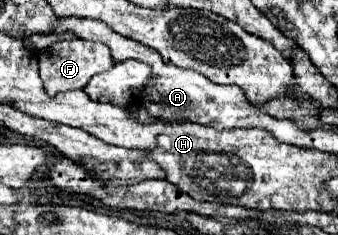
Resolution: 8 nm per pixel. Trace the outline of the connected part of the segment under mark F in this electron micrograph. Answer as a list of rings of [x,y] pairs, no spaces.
[[[80,38],[72,42],[52,44],[50,48],[38,54],[38,60],[40,60],[40,76],[44,80],[44,90],[48,92],[48,96],[56,96],[58,92],[66,92],[66,90],[82,90],[92,76],[114,68],[114,60],[110,58],[106,44],[86,42]]]

